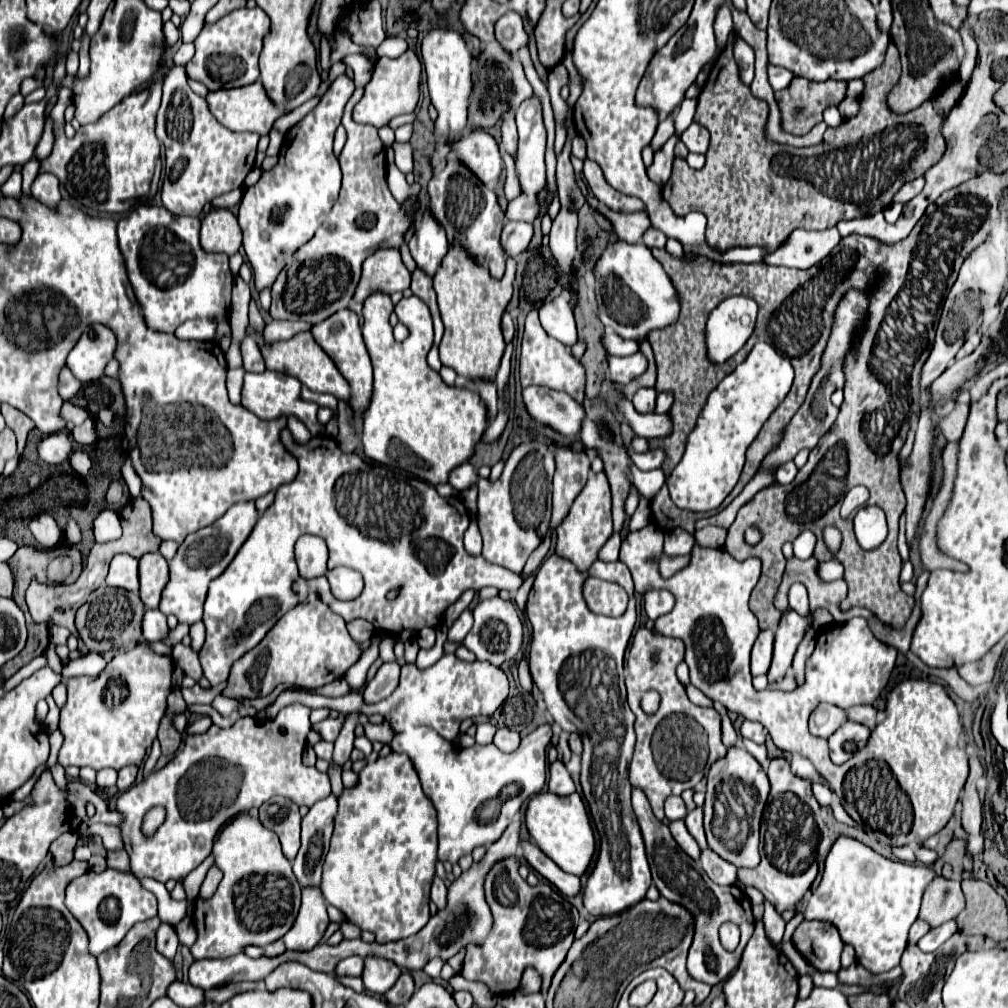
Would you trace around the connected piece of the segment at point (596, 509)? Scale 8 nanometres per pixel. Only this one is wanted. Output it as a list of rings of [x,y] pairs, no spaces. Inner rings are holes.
[[[589,473],[589,481],[583,487],[583,491],[577,495],[569,515],[565,521],[557,527],[557,553],[561,557],[573,561],[579,571],[589,569],[589,565],[597,559],[597,551],[603,547],[603,543],[611,537],[613,523],[611,523],[611,491],[605,473]]]

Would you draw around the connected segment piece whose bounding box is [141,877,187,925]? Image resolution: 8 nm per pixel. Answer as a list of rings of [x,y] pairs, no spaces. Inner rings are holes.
[[[145,877],[145,879],[141,879],[141,885],[145,889],[149,889],[151,893],[155,893],[155,897],[159,899],[159,919],[161,919],[161,923],[177,925],[187,915],[187,899],[183,899],[183,901],[171,899],[169,891],[165,889],[163,883]]]

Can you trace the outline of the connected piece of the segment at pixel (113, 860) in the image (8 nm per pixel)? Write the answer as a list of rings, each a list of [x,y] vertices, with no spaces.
[[[123,849],[119,851],[107,851],[107,865],[119,871],[129,871],[129,857]]]

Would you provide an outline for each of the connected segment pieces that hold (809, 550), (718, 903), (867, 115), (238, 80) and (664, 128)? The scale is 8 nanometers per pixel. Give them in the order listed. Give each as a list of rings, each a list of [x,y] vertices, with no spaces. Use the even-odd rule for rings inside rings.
[[[805,529],[792,543],[795,557],[801,560],[812,557],[816,542],[814,533]]]
[[[633,789],[633,811],[637,815],[637,821],[641,825],[641,833],[643,833],[643,839],[645,839],[649,867],[651,867],[651,873],[653,873],[653,883],[657,885],[657,889],[663,897],[667,897],[669,901],[681,903],[695,917],[695,937],[693,937],[693,945],[689,949],[689,957],[687,957],[689,975],[693,979],[709,983],[709,985],[725,981],[733,973],[733,969],[737,969],[741,953],[743,953],[749,937],[753,935],[755,919],[753,919],[751,903],[749,903],[747,895],[735,885],[731,885],[731,887],[715,885],[707,877],[707,873],[703,873],[703,869],[699,869],[699,865],[675,845],[675,839],[671,837],[667,825],[661,823],[653,815],[645,793],[639,791],[639,789]],[[725,921],[733,921],[735,925],[739,925],[741,943],[735,951],[725,951],[723,945],[719,943],[717,929]]]
[[[735,33],[729,35],[727,47],[721,51],[717,61],[713,63],[707,83],[703,85],[701,95],[697,99],[695,121],[699,125],[705,125],[711,133],[707,163],[701,171],[695,171],[695,169],[689,169],[685,159],[675,157],[671,181],[665,185],[665,201],[669,201],[669,207],[675,211],[675,215],[685,217],[691,211],[699,211],[707,217],[705,241],[711,249],[717,249],[719,253],[723,253],[733,247],[765,245],[769,251],[775,251],[791,235],[793,229],[819,231],[819,229],[829,229],[837,225],[841,219],[855,219],[855,217],[865,217],[865,215],[883,211],[885,207],[891,205],[891,199],[901,185],[919,177],[919,161],[923,163],[925,159],[929,159],[929,155],[935,155],[935,151],[941,151],[941,147],[945,147],[945,141],[939,129],[943,125],[945,113],[949,113],[955,107],[955,103],[961,99],[963,83],[955,81],[951,89],[947,89],[939,97],[925,101],[915,111],[909,111],[905,115],[893,113],[887,107],[887,93],[891,91],[891,85],[897,83],[899,71],[901,71],[899,51],[893,43],[887,47],[883,65],[879,65],[879,69],[873,69],[871,73],[867,73],[867,77],[863,77],[865,89],[859,97],[861,109],[857,117],[845,119],[839,127],[829,127],[823,135],[823,141],[813,147],[799,149],[799,147],[779,145],[775,141],[769,141],[765,135],[769,105],[753,97],[751,89],[737,77],[737,63],[731,53],[731,45],[735,43],[735,37],[737,37]]]
[[[259,7],[235,9],[217,23],[205,23],[195,39],[195,57],[187,63],[187,75],[203,83],[209,91],[245,87],[259,79],[257,59],[263,49],[263,37],[271,31],[271,19]]]
[[[673,115],[671,117],[665,117],[663,121],[659,121],[659,127],[657,127],[657,133],[655,133],[655,137],[653,137],[653,141],[651,141],[651,149],[653,149],[653,153],[655,153],[655,149],[661,149],[663,145],[665,145],[665,141],[673,135]]]

